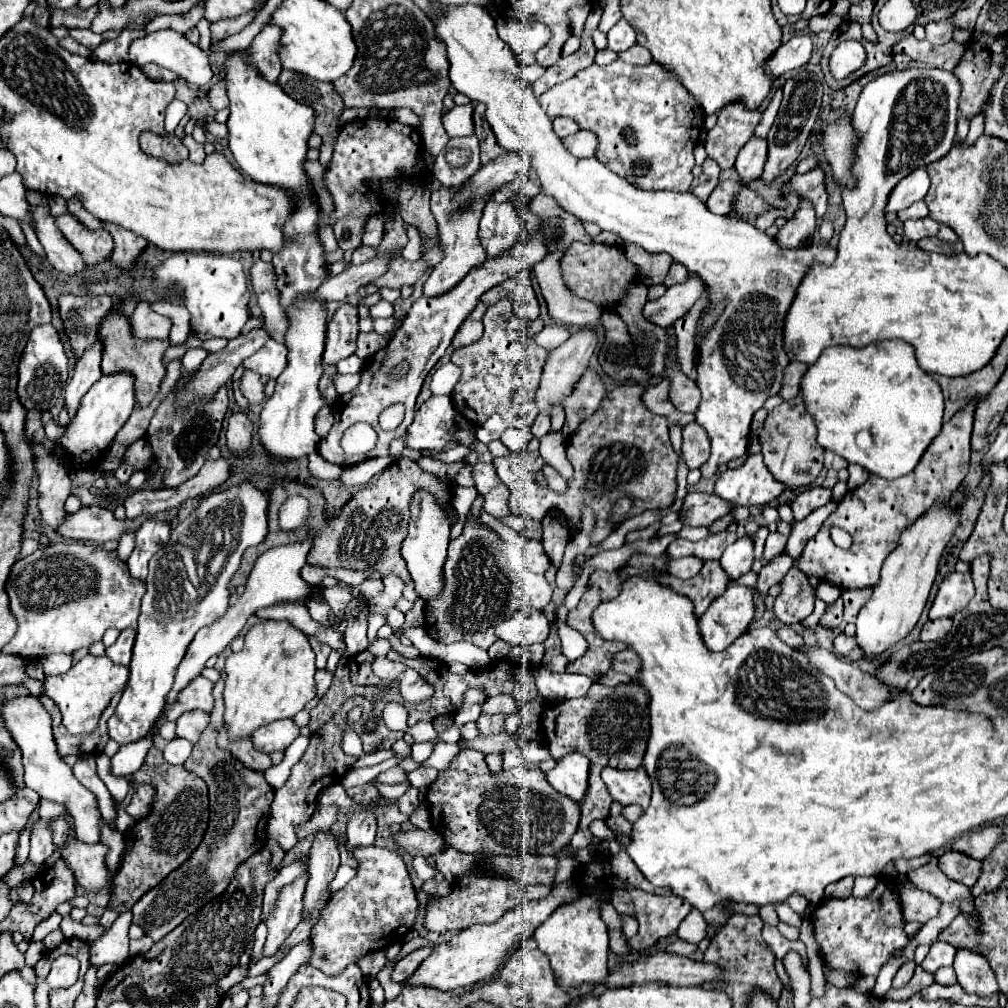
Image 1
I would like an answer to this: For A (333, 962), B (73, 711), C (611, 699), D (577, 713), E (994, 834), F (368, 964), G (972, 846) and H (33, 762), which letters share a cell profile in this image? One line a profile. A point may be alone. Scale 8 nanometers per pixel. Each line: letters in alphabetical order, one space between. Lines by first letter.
A
B
C D
E G
F
H

